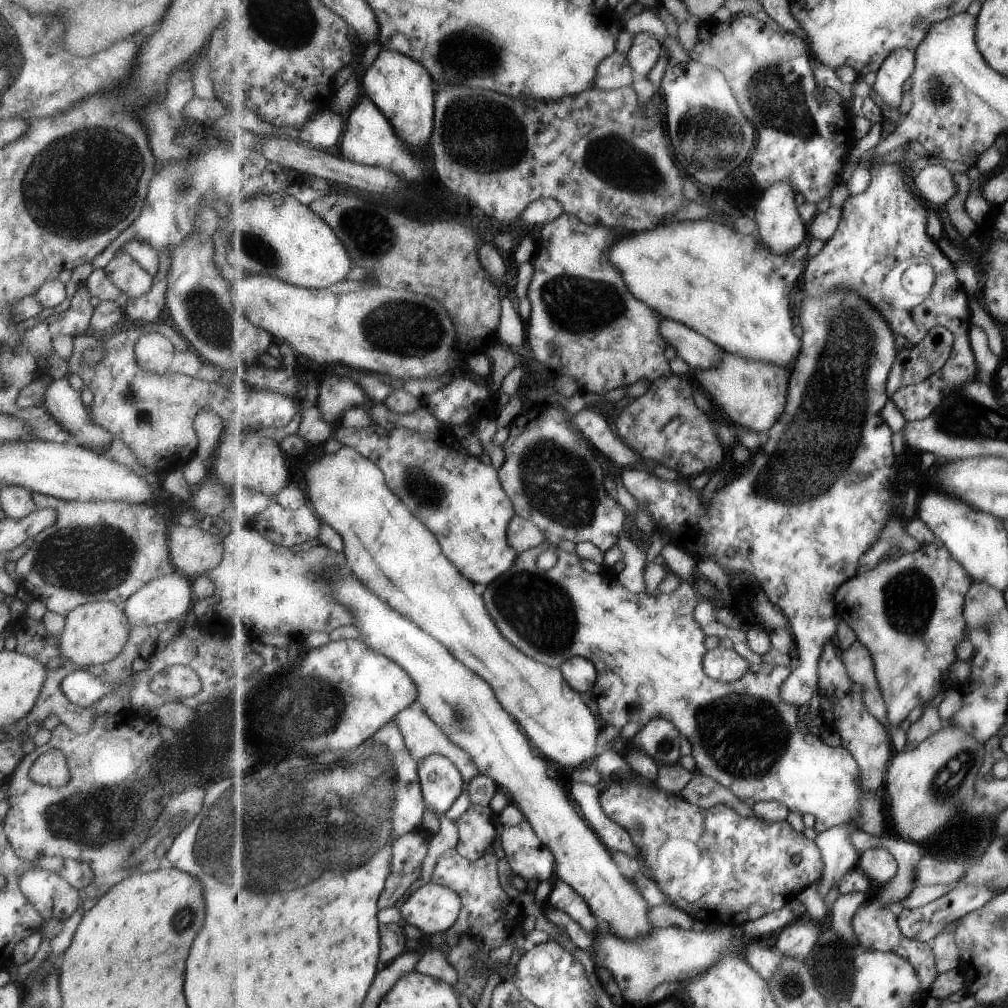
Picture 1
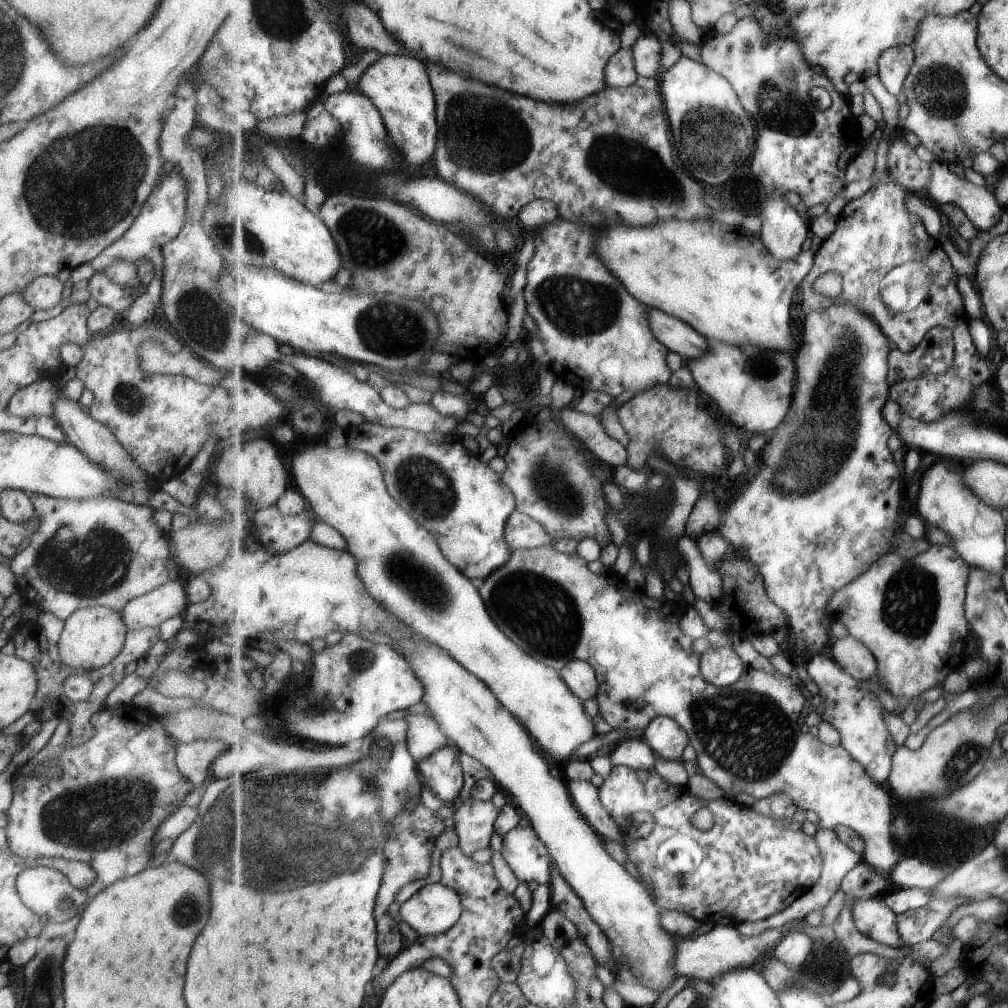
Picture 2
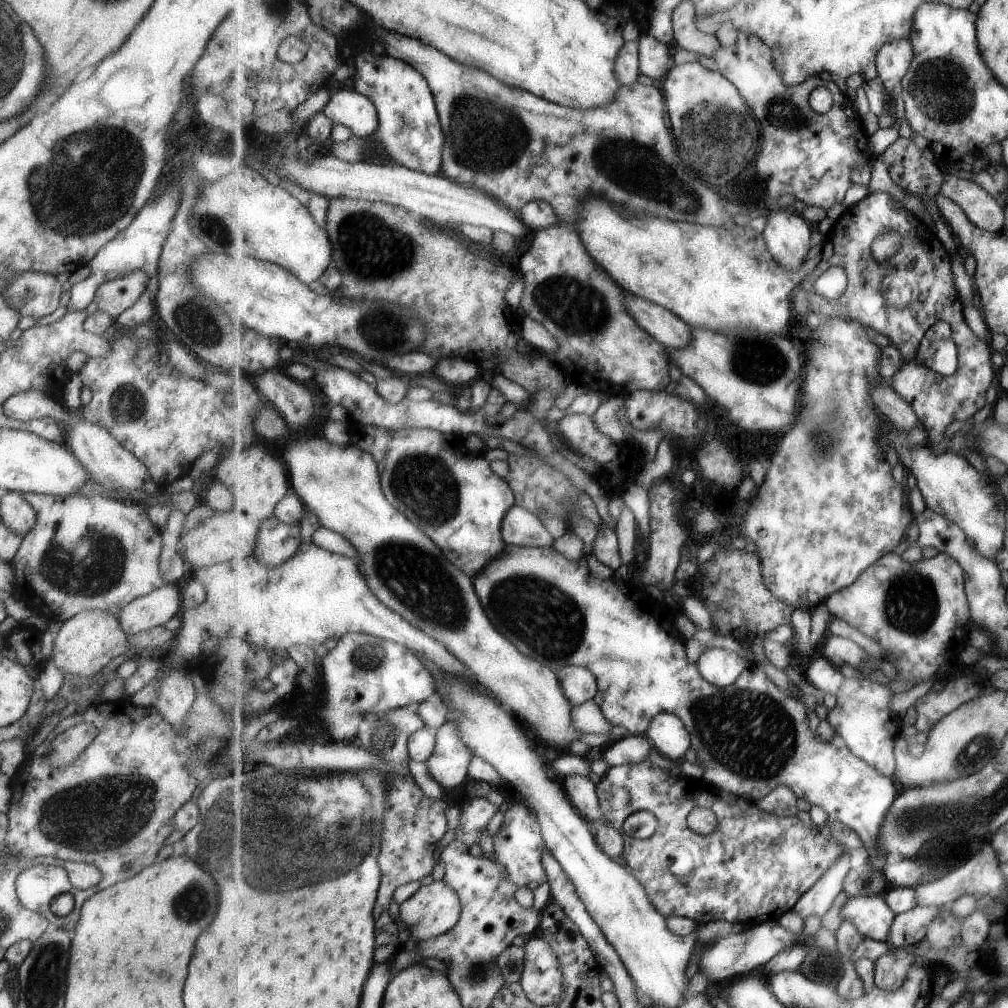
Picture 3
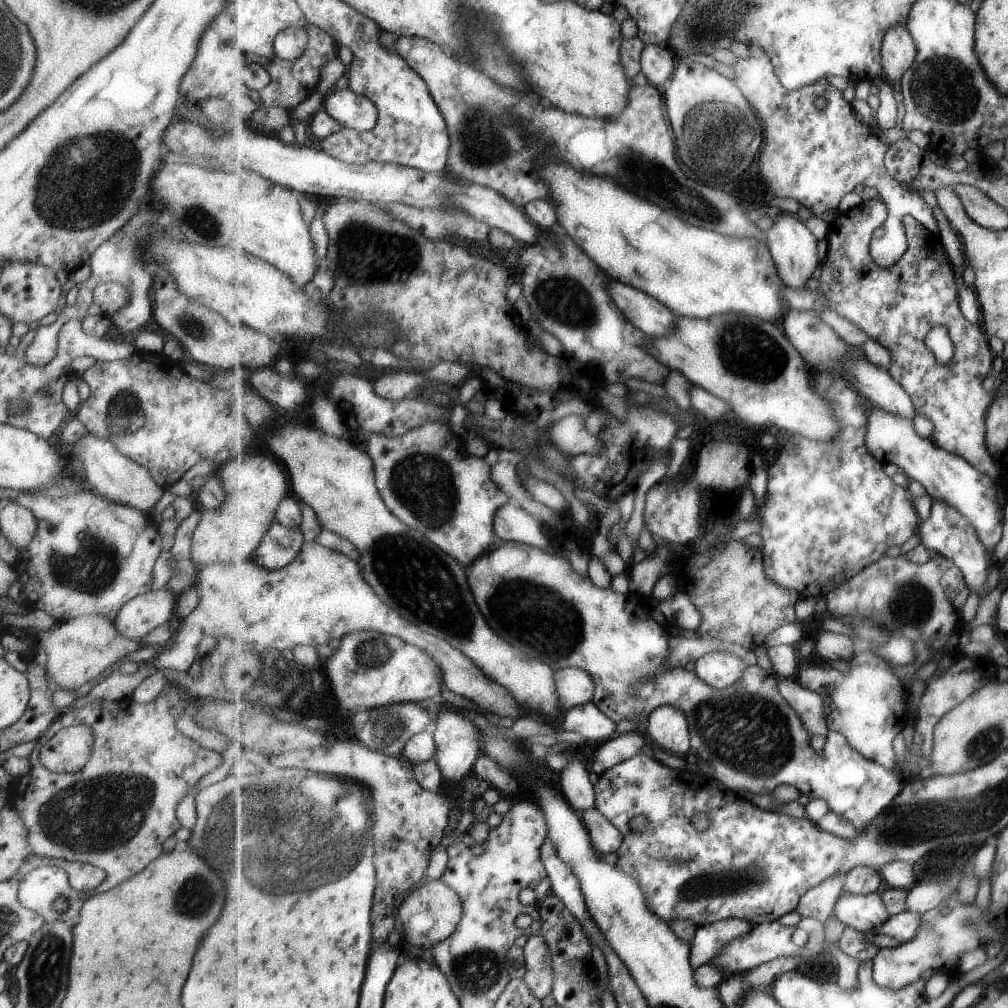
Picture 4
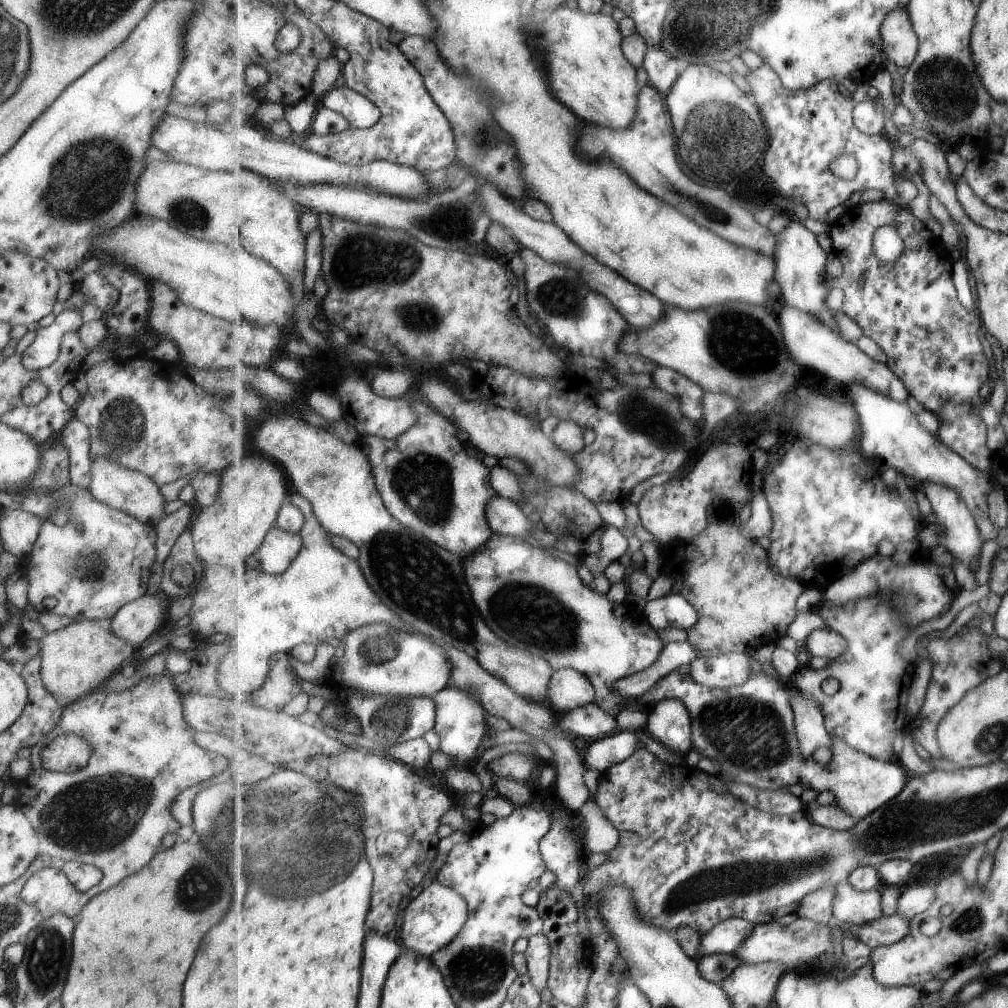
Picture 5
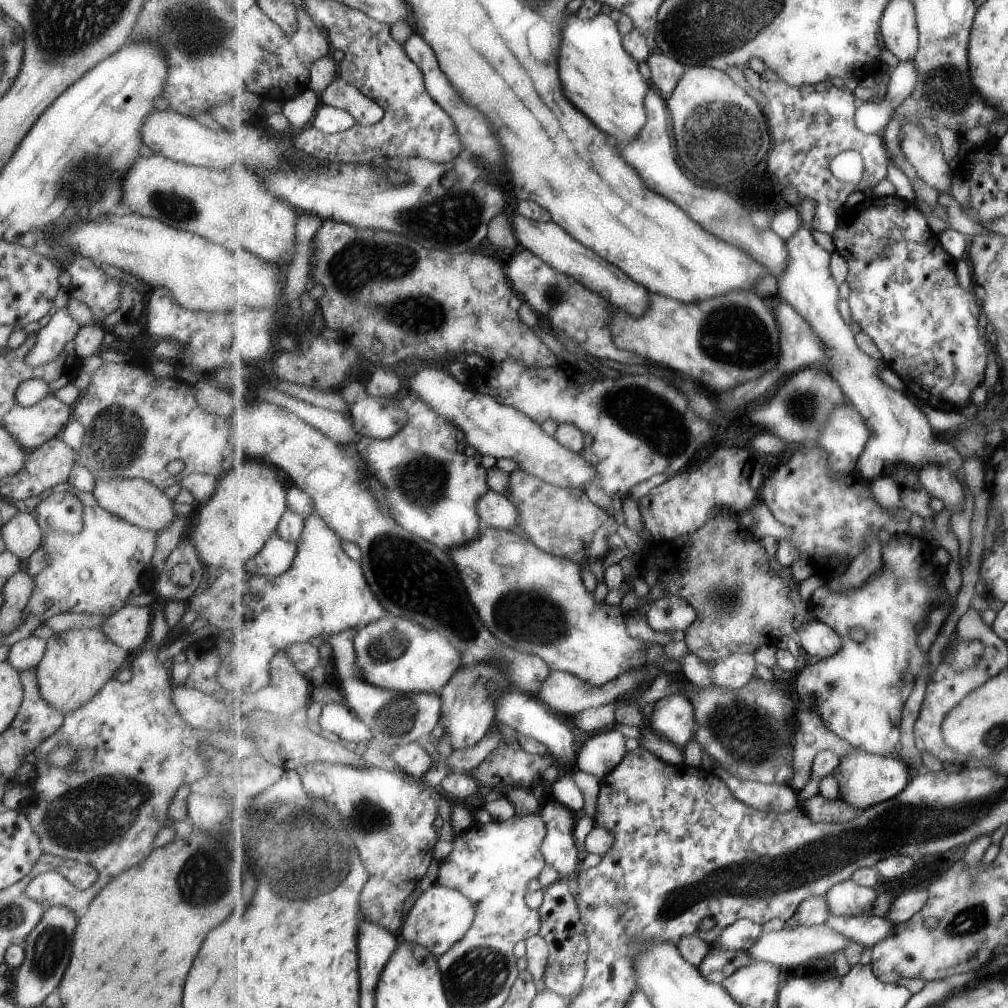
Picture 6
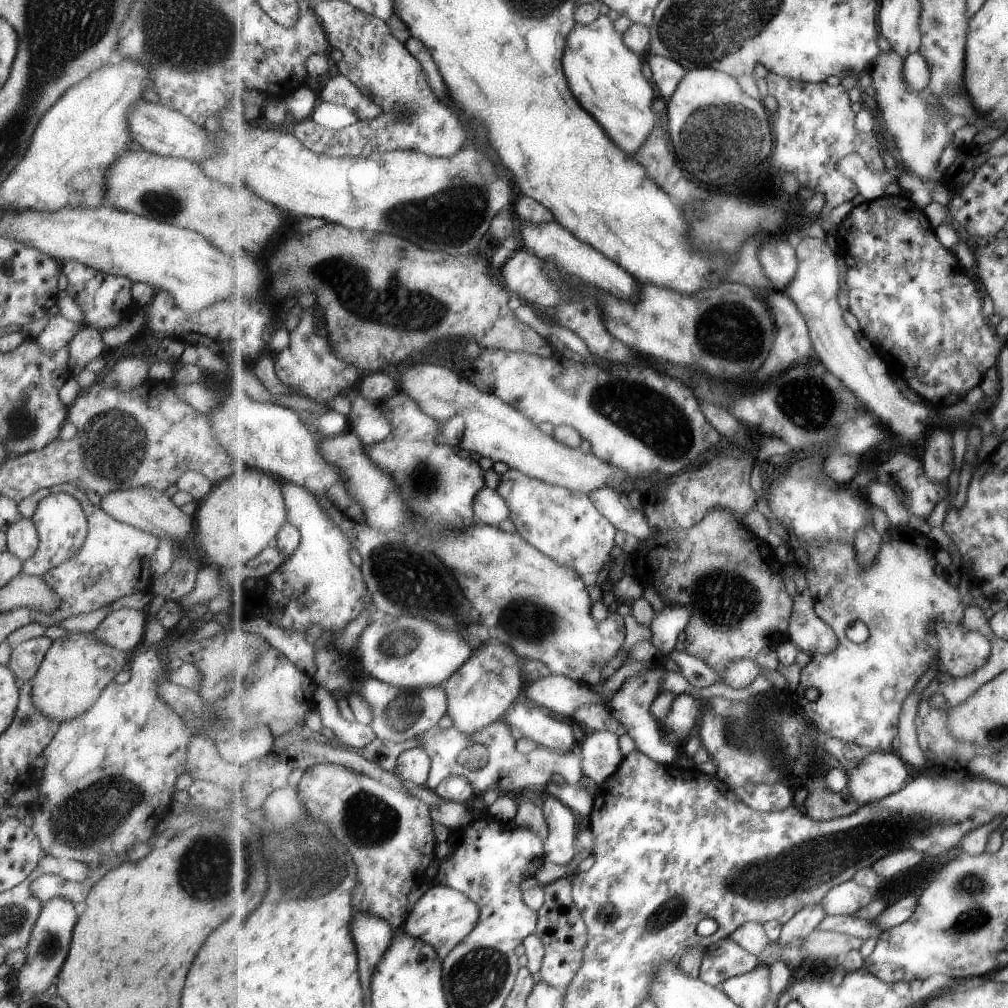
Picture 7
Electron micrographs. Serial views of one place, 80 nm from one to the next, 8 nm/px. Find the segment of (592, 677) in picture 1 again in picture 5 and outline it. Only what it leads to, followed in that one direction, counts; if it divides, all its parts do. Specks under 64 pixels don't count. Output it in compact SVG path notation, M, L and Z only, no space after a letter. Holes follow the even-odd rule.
M569 669L553 671L550 707L564 715L589 703L595 703L597 693L591 679L583 672Z

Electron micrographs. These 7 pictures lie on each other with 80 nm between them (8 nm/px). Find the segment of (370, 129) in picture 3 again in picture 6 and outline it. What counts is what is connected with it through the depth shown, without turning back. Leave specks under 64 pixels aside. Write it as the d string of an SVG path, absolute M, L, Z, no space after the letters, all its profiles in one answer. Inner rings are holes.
M343 78L335 79L321 94L321 103L348 110L358 123L374 125L383 120L385 109Z

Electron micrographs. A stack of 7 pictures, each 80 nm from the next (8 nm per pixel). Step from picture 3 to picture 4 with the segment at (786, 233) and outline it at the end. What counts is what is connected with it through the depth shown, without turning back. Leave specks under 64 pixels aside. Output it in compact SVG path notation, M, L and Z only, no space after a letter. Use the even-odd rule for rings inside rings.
M781 213L776 222L767 233L768 248L772 251L773 259L776 261L777 268L781 274L781 280L790 288L805 288L812 290L813 278L823 264L819 256L819 240L815 234L807 228L797 215L791 213Z

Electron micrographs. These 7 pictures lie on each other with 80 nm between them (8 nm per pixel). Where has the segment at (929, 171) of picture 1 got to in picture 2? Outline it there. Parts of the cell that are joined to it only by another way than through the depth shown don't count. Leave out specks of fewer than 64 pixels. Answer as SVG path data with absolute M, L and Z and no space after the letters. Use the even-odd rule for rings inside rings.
M937 160L932 162L932 179L929 184L927 191L936 202L941 205L949 203L960 206L980 231L995 228L1001 220L1001 214L1005 211L1005 208L997 202L994 193L989 188L985 188L976 177L971 175L961 179L949 170L948 163Z

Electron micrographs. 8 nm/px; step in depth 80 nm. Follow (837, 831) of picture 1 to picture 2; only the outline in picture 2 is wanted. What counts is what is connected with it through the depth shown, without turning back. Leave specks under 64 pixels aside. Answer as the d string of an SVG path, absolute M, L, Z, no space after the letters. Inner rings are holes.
M820 829L814 837L820 844L820 849L824 854L824 868L821 878L816 882L816 885L813 886L811 890L808 890L807 893L803 894L803 896L797 898L789 908L786 908L783 912L777 913L773 918L766 918L763 921L747 921L737 925L737 930L740 930L741 934L752 937L763 934L765 930L773 928L774 925L780 928L783 924L791 922L791 920L808 921L809 915L813 911L821 911L831 902L831 898L837 894L837 890L841 890L845 876L849 874L850 870L853 870L853 868L863 861L862 854L852 849L848 844L845 844L840 839L835 829Z

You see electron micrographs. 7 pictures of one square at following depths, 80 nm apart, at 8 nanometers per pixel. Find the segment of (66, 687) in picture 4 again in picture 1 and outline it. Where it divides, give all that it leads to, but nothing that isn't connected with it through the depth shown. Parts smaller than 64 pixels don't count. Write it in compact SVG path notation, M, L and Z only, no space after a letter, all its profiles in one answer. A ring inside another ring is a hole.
M109 601L79 605L64 616L64 628L58 636L58 649L63 658L86 669L113 660L126 645L131 629L120 606Z

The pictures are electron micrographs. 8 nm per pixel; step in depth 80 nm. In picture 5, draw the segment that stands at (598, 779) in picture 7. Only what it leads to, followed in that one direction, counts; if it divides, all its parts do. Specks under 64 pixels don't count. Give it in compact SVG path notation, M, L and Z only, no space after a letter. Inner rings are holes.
M617 730L605 738L588 743L584 762L589 769L603 774L612 766L633 756L640 746L635 731Z

